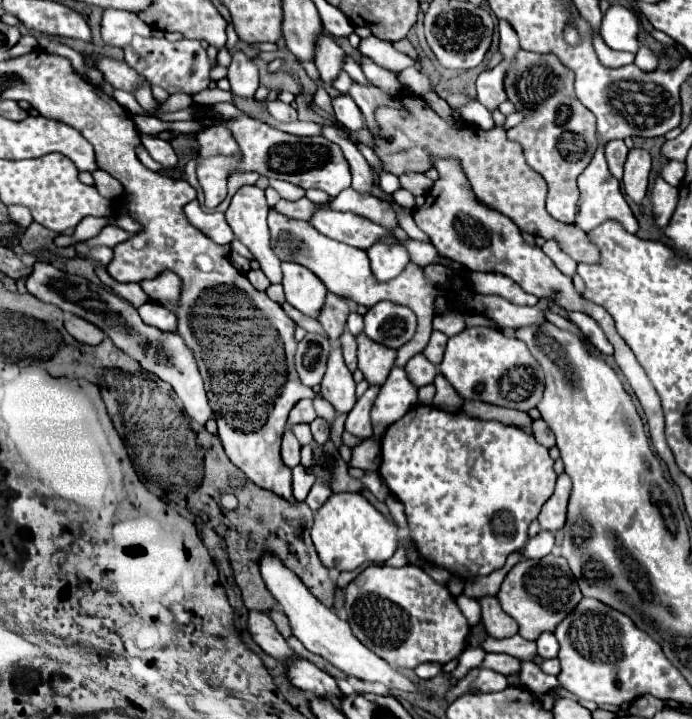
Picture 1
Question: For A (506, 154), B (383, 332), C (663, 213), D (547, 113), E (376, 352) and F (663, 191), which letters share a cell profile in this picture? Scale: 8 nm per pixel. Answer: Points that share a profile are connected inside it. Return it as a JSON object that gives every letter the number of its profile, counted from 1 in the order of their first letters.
{"A":1,"B":2,"C":3,"D":4,"E":5,"F":3}

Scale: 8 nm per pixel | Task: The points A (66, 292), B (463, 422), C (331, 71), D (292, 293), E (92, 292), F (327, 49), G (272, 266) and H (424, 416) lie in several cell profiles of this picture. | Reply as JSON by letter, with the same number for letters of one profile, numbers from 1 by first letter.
{"A":1,"B":2,"C":3,"D":4,"E":1,"F":3,"G":5,"H":2}

